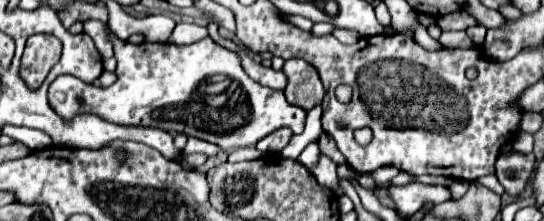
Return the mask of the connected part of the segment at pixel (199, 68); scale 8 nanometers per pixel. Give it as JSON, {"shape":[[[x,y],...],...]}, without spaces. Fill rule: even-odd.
{"shape":[[[107,30],[107,34],[117,61],[115,84],[101,88],[63,74],[49,86],[49,106],[65,122],[87,112],[121,126],[153,126],[171,134],[183,132],[219,144],[225,152],[253,146],[283,126],[291,128],[293,134],[301,134],[305,128],[303,108],[289,104],[283,90],[253,82],[243,70],[241,58],[233,50],[213,42],[209,36],[189,46],[151,42],[133,46],[117,38],[111,30]]]}

